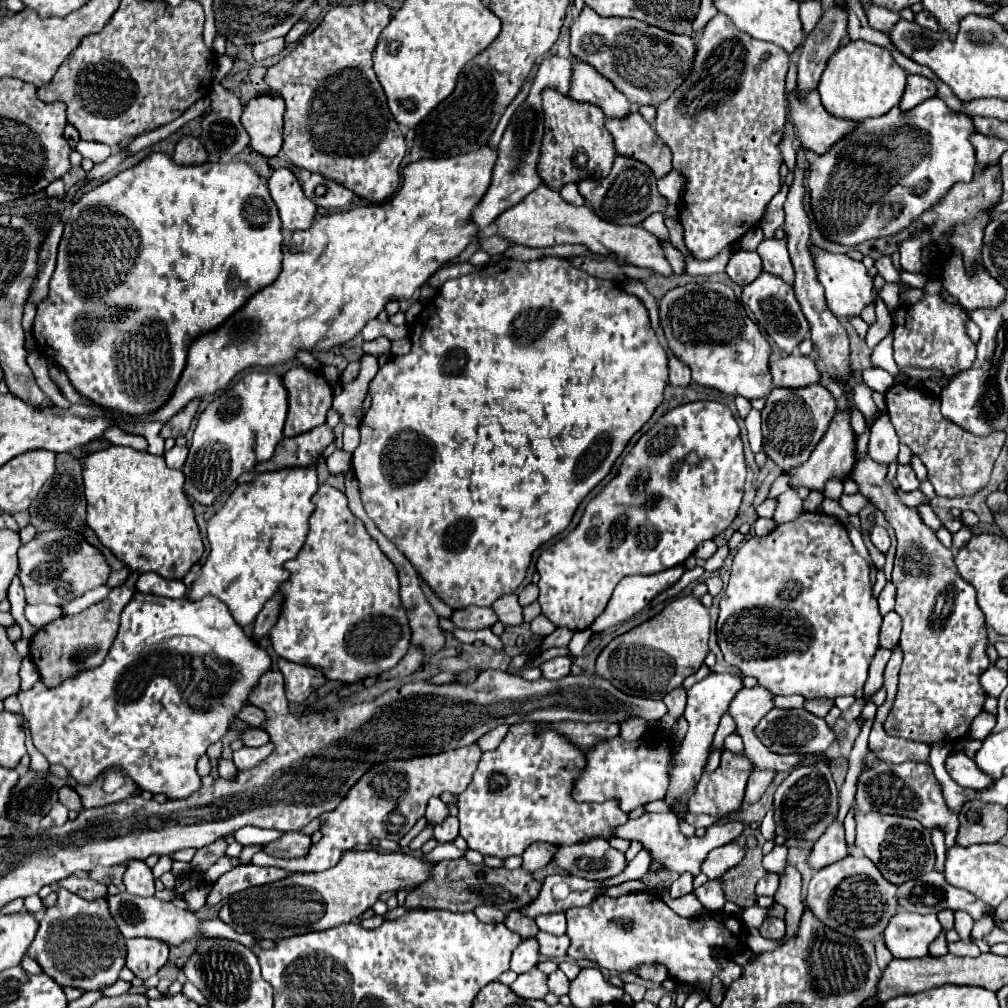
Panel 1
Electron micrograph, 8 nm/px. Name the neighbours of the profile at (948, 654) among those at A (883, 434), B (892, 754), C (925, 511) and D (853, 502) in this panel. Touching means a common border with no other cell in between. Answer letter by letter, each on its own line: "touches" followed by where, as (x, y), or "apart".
A: touches (876, 461)
B: touches (905, 738)
C: touches (923, 521)
D: touches (866, 497)

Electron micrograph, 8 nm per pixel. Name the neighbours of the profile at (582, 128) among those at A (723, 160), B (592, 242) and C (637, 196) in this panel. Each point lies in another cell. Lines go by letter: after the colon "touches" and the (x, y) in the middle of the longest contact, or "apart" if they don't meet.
A: apart
B: touches (551, 186)
C: touches (599, 178)

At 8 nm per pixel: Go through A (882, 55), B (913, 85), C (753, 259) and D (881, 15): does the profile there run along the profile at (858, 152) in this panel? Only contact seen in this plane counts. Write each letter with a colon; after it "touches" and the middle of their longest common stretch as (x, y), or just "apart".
A: touches (879, 115)
B: touches (916, 106)
C: apart
D: apart

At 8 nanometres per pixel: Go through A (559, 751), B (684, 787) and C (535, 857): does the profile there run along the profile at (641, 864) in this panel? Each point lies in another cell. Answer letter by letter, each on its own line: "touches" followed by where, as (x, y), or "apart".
A: apart
B: apart
C: apart

